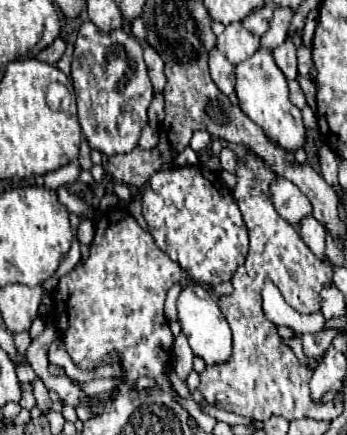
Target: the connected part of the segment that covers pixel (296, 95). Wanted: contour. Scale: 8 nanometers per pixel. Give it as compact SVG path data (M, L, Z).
M290 81L288 83L288 89L290 89L290 103L296 105L298 109L302 109L306 105L306 99L304 99L304 93L302 93L298 81Z

